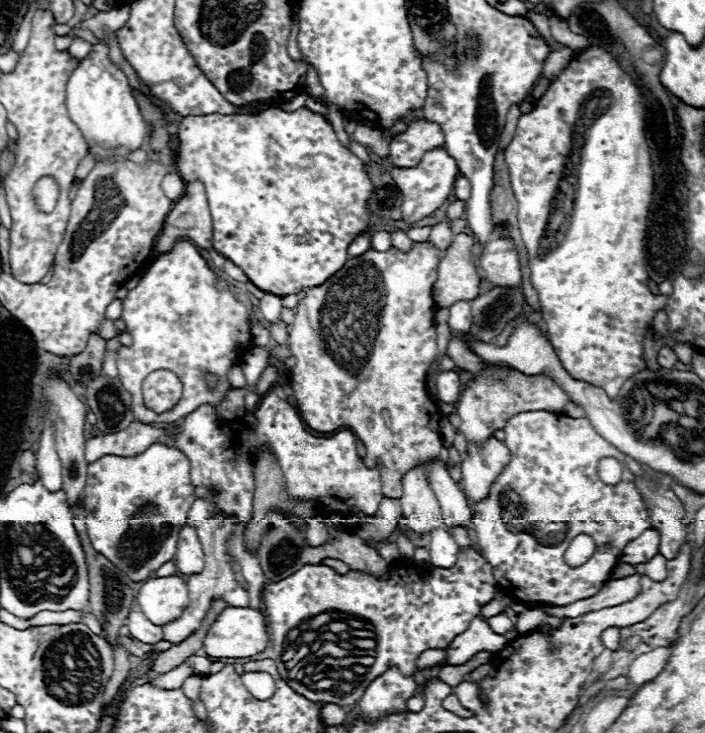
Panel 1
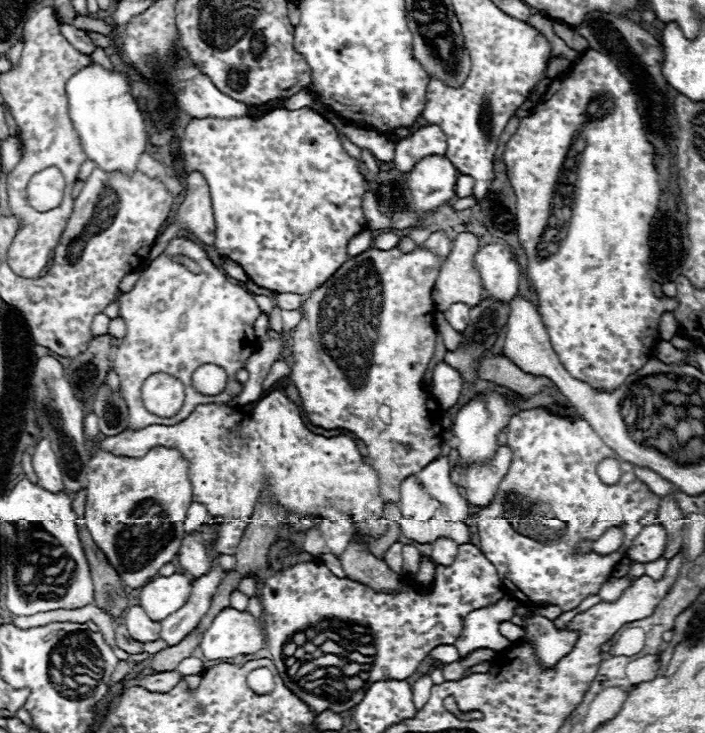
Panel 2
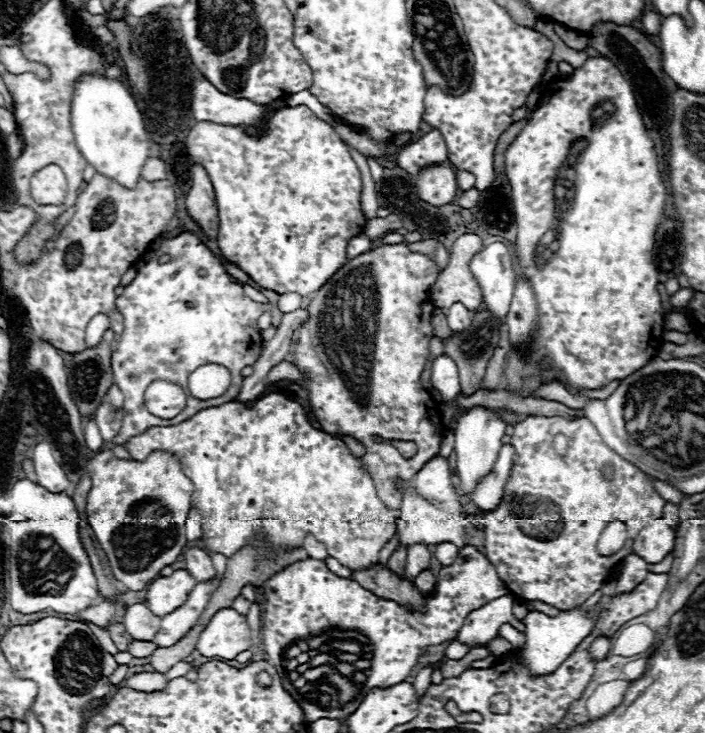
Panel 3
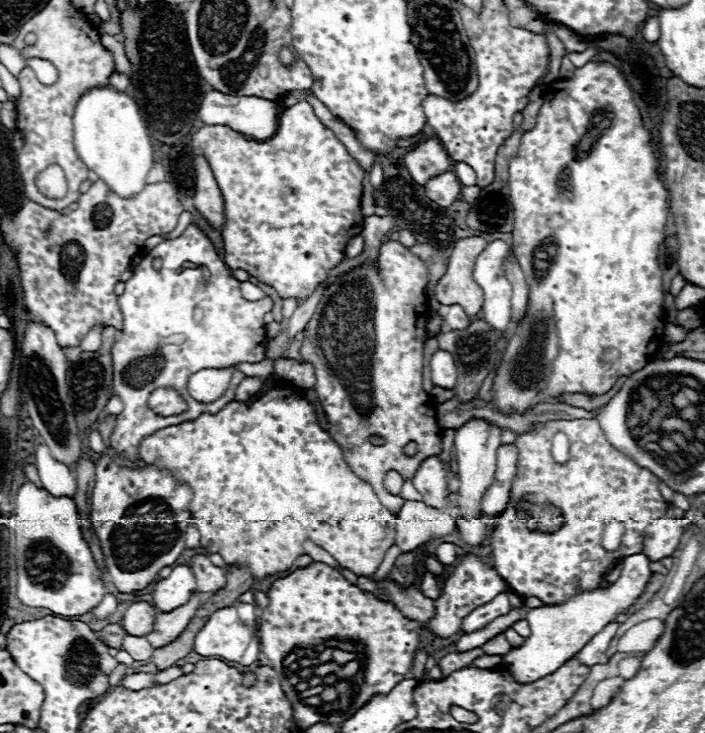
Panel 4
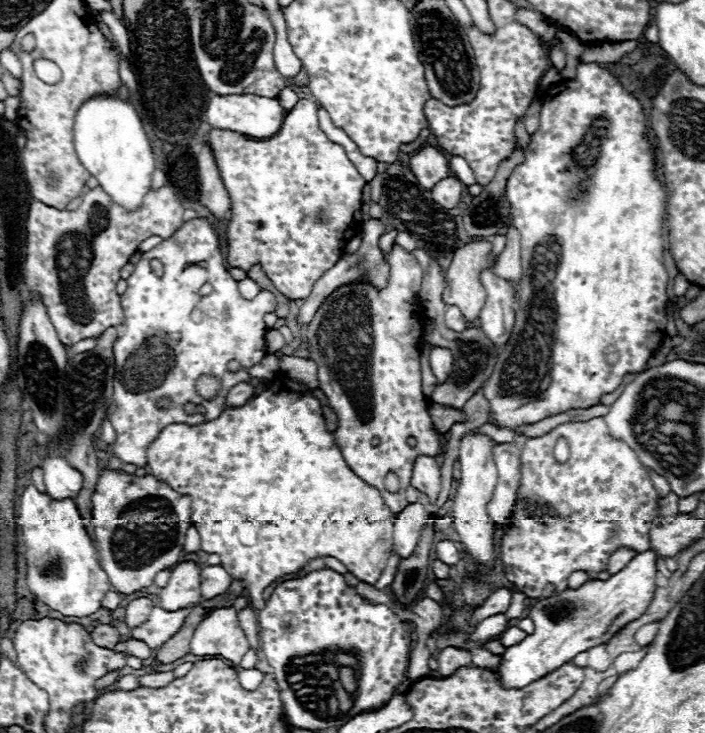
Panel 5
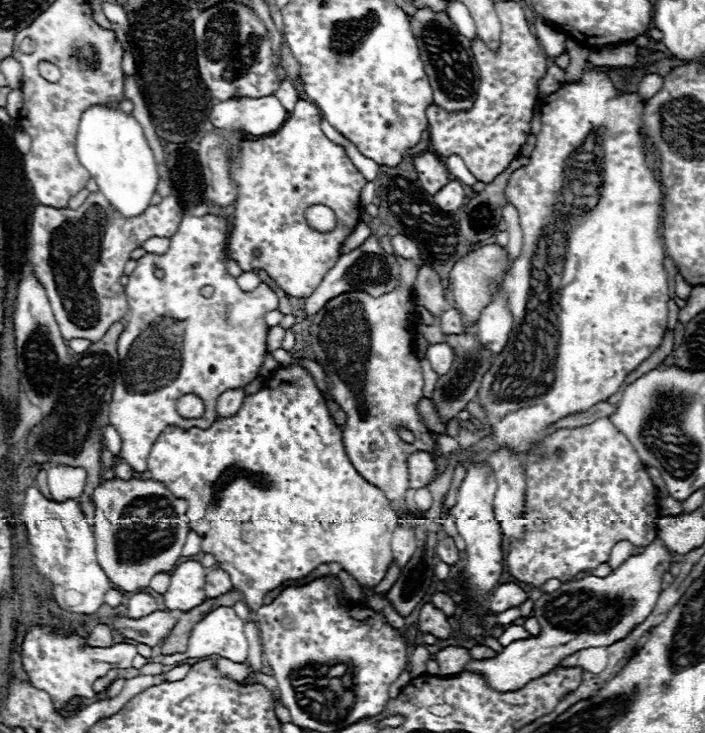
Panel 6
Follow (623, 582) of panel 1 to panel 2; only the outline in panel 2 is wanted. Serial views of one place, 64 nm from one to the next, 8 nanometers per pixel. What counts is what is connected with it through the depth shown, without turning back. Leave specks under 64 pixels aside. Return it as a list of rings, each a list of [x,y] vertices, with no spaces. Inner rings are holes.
[[[610,578],[610,580],[602,586],[602,590],[600,590],[598,594],[600,594],[600,598],[602,598],[604,602],[614,602],[626,588],[630,588],[630,584],[628,584],[626,578]]]

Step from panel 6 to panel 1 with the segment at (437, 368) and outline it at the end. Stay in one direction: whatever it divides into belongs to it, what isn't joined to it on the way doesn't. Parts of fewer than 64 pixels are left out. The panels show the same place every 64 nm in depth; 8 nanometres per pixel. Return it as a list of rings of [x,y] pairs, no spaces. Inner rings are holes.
[[[454,370],[440,372],[436,378],[436,400],[444,404],[456,404],[460,398],[460,378]]]

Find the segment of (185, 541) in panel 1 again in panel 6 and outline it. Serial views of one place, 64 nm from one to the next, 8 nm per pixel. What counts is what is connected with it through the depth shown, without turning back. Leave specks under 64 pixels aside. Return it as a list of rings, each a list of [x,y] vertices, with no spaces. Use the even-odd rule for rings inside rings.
[[[212,570],[206,576],[206,596],[208,598],[218,598],[230,590],[232,590],[232,582],[230,582],[230,576],[226,572]]]

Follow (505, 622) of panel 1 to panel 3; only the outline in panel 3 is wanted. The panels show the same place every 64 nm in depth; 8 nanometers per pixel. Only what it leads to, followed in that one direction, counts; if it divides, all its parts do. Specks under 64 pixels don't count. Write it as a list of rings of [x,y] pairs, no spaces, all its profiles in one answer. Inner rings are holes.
[[[502,624],[502,626],[500,626],[500,634],[502,634],[514,648],[522,648],[522,646],[524,646],[524,634],[518,632],[514,626]]]

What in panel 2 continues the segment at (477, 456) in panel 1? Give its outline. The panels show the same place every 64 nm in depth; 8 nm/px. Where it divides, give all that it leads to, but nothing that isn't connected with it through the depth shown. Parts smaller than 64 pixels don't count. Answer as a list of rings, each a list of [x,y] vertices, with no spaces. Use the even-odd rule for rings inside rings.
[[[500,446],[492,462],[488,462],[482,468],[468,470],[470,488],[464,490],[468,502],[474,506],[480,506],[480,508],[488,506],[498,490],[498,484],[506,476],[510,464],[512,464],[512,450],[508,446]]]

